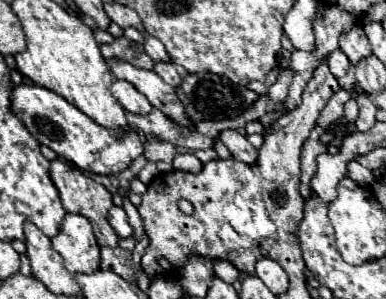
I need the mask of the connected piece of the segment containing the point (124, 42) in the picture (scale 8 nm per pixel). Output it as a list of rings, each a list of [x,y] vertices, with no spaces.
[[[116,38],[112,44],[102,44],[100,50],[108,60],[116,58],[116,60],[130,62],[136,68],[154,68],[154,62],[144,52],[144,46],[138,42],[132,42],[128,38]]]

